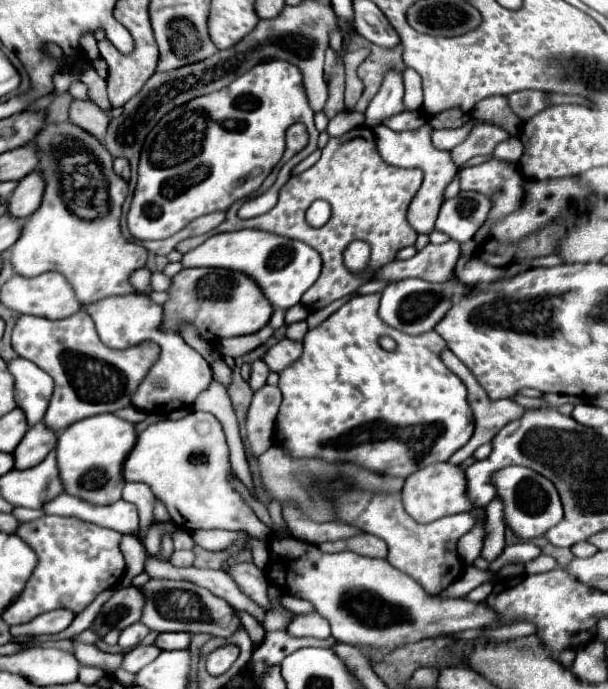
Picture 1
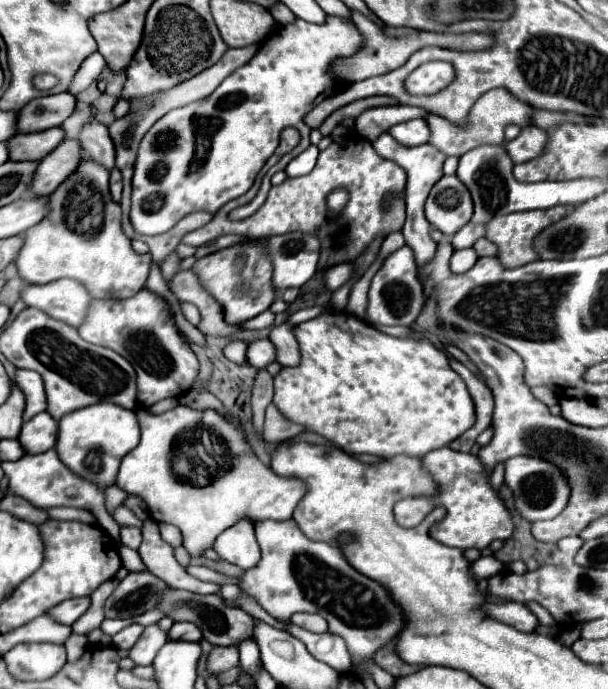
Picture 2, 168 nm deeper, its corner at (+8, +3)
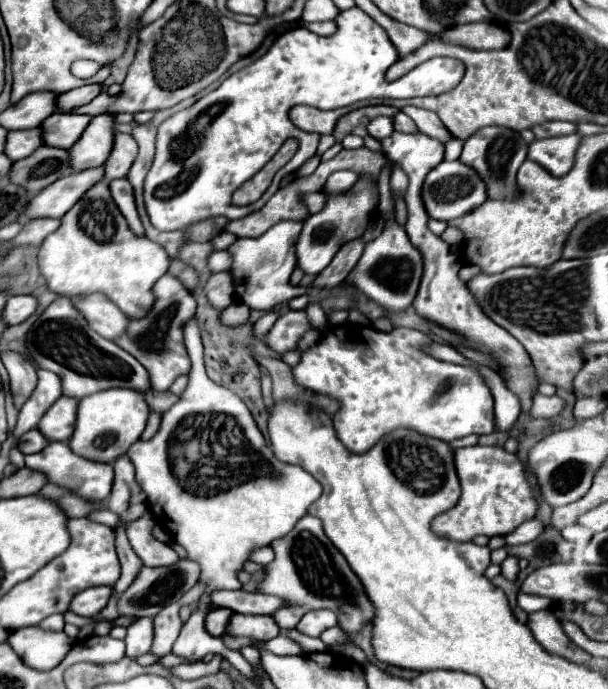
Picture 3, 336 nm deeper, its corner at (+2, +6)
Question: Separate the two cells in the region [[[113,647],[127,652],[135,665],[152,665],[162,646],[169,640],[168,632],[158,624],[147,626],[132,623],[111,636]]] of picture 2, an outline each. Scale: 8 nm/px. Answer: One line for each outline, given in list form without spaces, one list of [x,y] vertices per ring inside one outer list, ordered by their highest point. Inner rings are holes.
[[[132,623],[127,627],[124,627],[116,635],[111,636],[113,647],[115,649],[121,649],[122,652],[130,652],[130,648],[134,647],[142,632],[144,632],[145,626],[139,623]]]
[[[158,624],[147,625],[135,646],[127,652],[128,657],[135,665],[152,665],[156,655],[168,640],[168,632],[163,631]]]

